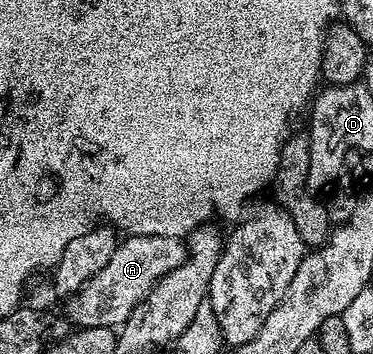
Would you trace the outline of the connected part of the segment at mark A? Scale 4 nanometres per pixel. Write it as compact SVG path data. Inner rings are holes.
M129 235L117 245L108 264L100 273L85 283L76 294L69 296L65 314L77 328L120 327L144 296L158 283L160 277L179 268L189 255L189 246L183 239L159 235Z

